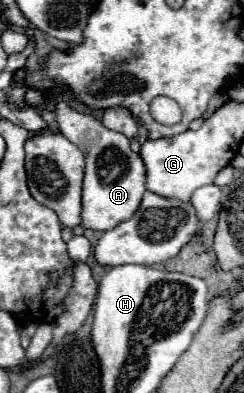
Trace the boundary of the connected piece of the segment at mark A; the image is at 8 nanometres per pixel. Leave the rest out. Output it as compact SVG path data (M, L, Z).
M53 90L47 96L53 100L53 114L59 122L61 134L73 142L85 154L85 178L83 178L83 226L93 230L113 230L117 224L129 220L141 204L145 192L145 164L141 154L131 152L129 138L121 132L113 132L101 124L93 114L73 110L63 96Z

